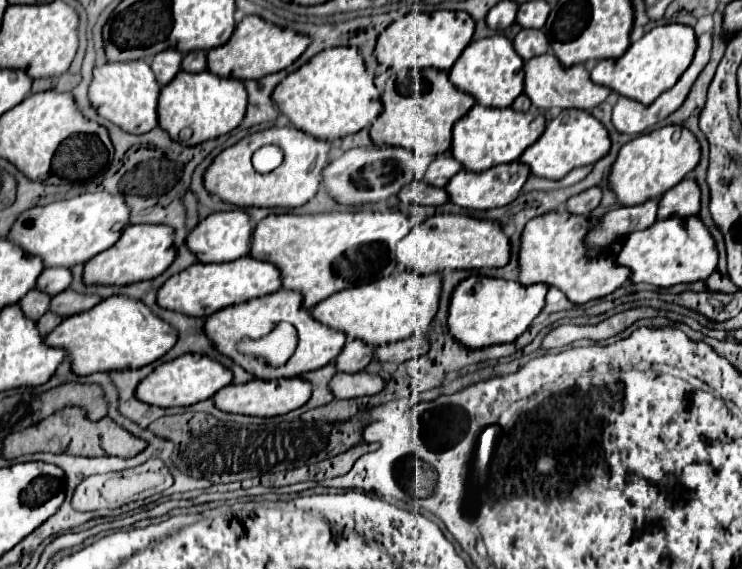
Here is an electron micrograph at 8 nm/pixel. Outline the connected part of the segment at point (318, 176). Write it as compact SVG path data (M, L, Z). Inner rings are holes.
M294 125L270 127L252 135L246 135L236 145L224 149L204 175L204 185L212 195L238 207L302 207L322 187L322 171L330 163L332 143L316 139ZM264 145L278 145L284 151L284 163L272 173L260 175L252 167L252 155Z

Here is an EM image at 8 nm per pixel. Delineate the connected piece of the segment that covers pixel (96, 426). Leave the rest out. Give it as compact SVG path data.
M64 407L58 413L50 415L48 419L40 421L38 425L32 425L28 429L16 431L4 439L4 455L6 459L14 459L26 453L38 453L38 451L50 451L50 453L70 453L70 455L84 455L84 457L104 457L104 455L116 455L116 457L134 457L146 449L146 441L140 437L134 437L130 431L120 427L110 417L104 417L100 421L90 421L86 417L86 411L82 407Z

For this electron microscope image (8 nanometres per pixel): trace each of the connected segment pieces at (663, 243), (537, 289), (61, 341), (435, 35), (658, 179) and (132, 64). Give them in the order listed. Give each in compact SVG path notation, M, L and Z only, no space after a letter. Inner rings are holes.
M670 217L656 221L650 229L634 231L626 237L616 261L632 271L632 283L652 283L672 287L710 277L718 265L718 247L708 227L698 217Z
M472 275L456 287L450 301L450 333L462 341L462 345L470 347L486 347L496 343L510 343L518 339L524 331L530 329L532 321L540 315L540 311L546 305L546 293L548 285L536 283L536 285L522 285L518 281L504 281L504 279L492 279L482 275Z
M112 295L102 299L94 309L66 317L52 333L46 335L46 343L68 351L72 369L78 375L92 375L98 371L140 369L154 363L168 353L178 341L178 331L170 323L162 321L140 299Z
M410 11L408 15L396 19L376 43L376 57L386 67L412 69L412 67L436 67L450 71L462 51L470 45L476 31L474 19L466 11L432 11L420 13Z
M668 125L662 129L654 129L650 133L638 135L630 143L626 143L610 173L610 187L616 193L616 199L622 205L638 205L648 199L660 199L666 191L678 185L690 171L700 163L700 143L694 133L682 125Z
M126 61L126 63L106 63L94 69L94 81L90 85L88 97L96 111L128 133L148 133L158 127L158 97L160 83L148 61Z

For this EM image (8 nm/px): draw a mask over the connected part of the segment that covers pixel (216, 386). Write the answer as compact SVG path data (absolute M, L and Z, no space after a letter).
M188 353L188 355L182 355L174 361L158 365L150 373L150 377L146 377L138 385L138 395L136 397L144 403L158 405L158 407L176 407L176 405L186 407L186 405L194 405L198 401L214 397L220 389L230 385L232 379L234 379L232 371L226 369L216 359L212 359L208 355L200 355L200 353Z

